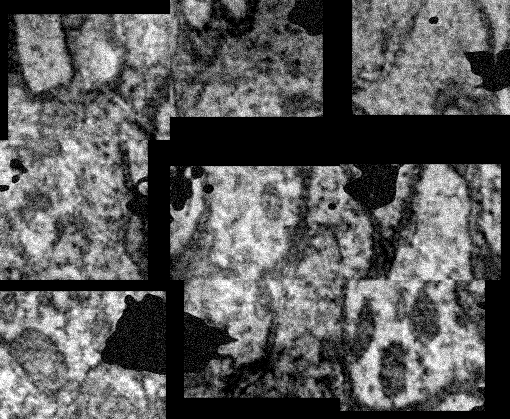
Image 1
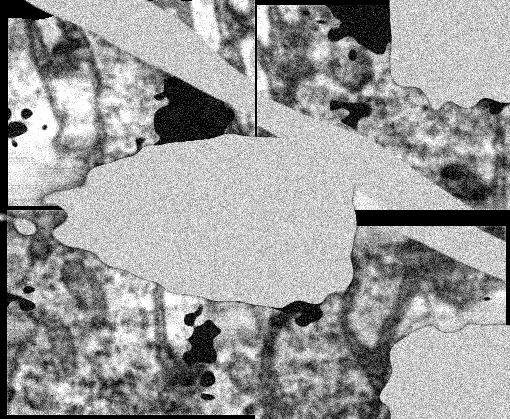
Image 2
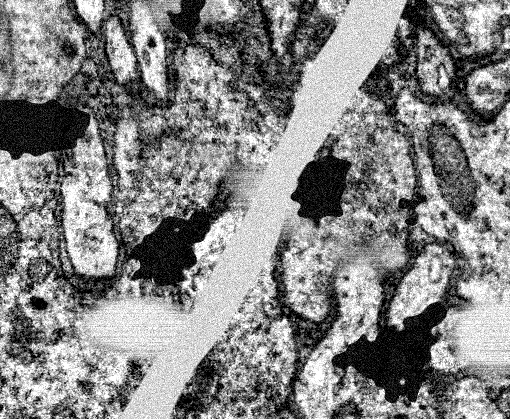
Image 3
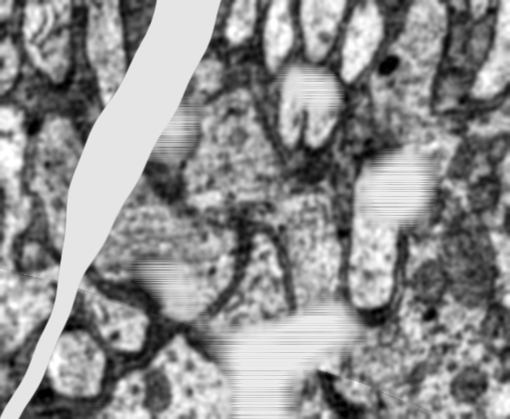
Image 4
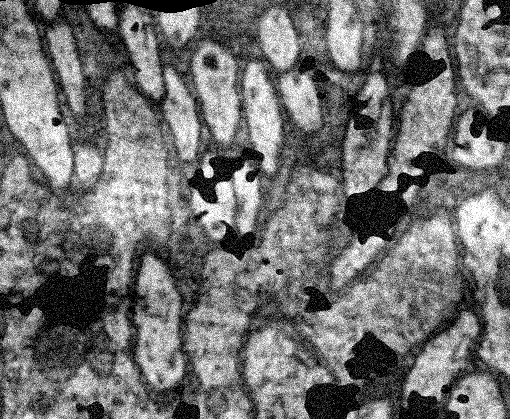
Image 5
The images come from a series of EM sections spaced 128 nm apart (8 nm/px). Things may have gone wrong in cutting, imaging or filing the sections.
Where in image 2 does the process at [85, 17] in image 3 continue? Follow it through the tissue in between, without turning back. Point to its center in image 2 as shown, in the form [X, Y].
[202, 10]

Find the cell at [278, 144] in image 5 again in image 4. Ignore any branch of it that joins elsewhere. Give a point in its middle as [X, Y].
[279, 35]

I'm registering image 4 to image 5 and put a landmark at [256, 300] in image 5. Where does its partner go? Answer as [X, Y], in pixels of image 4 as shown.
[280, 248]

